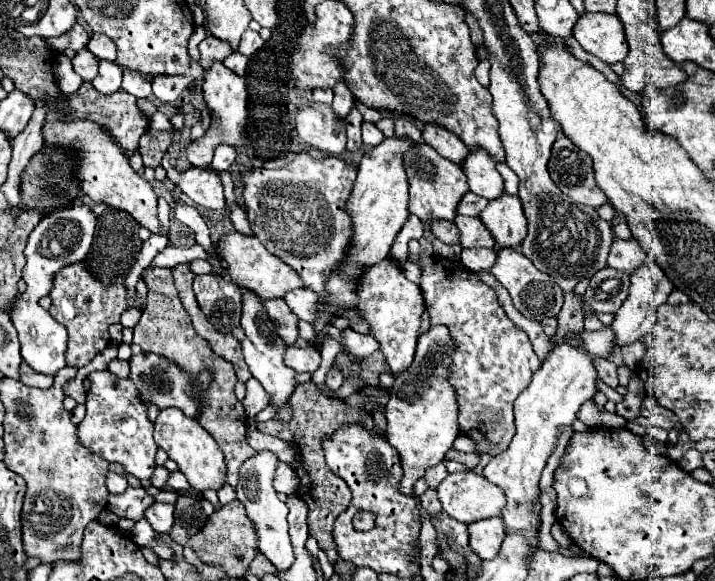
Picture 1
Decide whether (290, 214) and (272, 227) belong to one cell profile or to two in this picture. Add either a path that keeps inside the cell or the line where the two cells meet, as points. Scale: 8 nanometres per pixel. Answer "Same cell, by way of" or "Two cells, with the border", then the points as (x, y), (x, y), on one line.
Same cell, by way of (287, 230)

